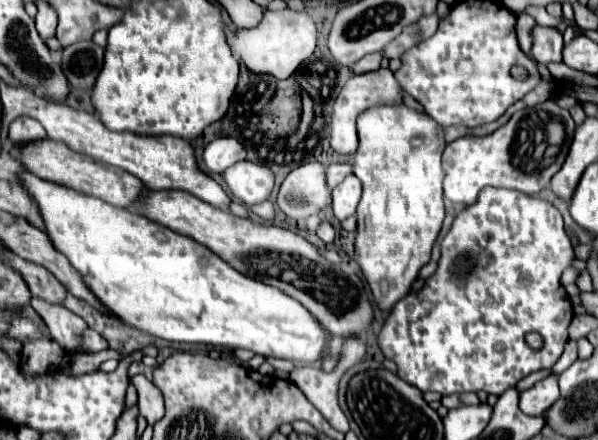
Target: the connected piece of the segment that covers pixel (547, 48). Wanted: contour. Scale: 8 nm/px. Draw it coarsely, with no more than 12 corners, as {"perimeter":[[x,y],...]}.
{"perimeter":[[534,25],[532,57],[546,65],[562,61],[562,33]]}

